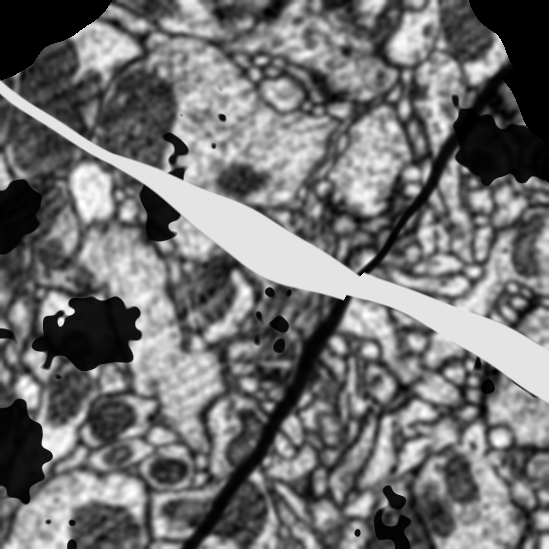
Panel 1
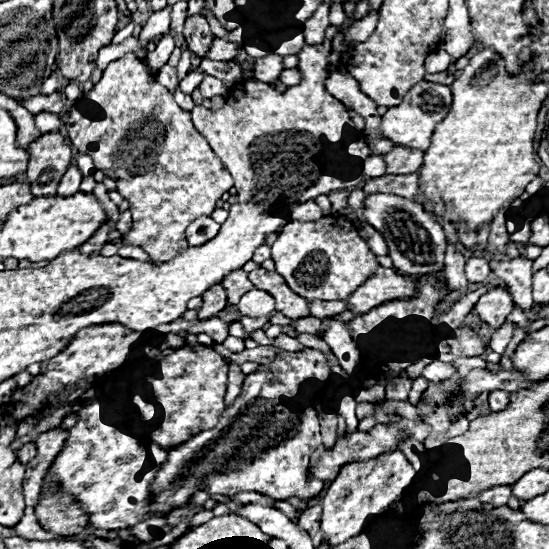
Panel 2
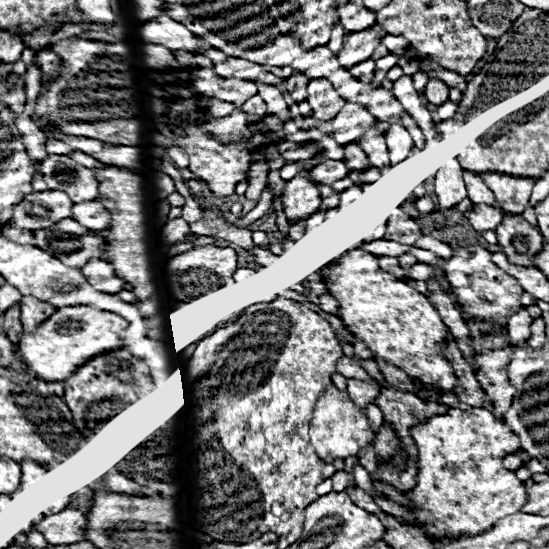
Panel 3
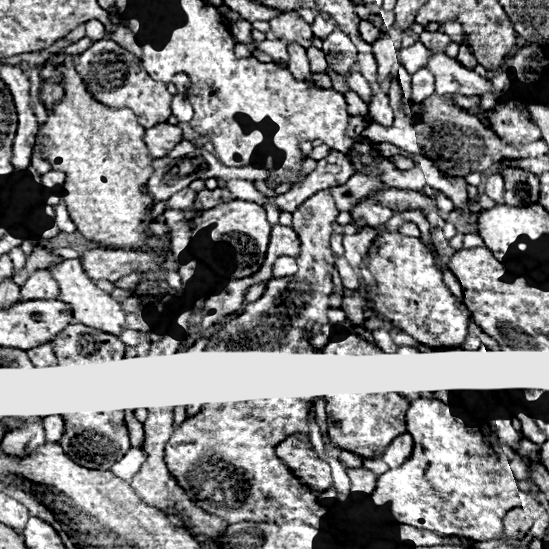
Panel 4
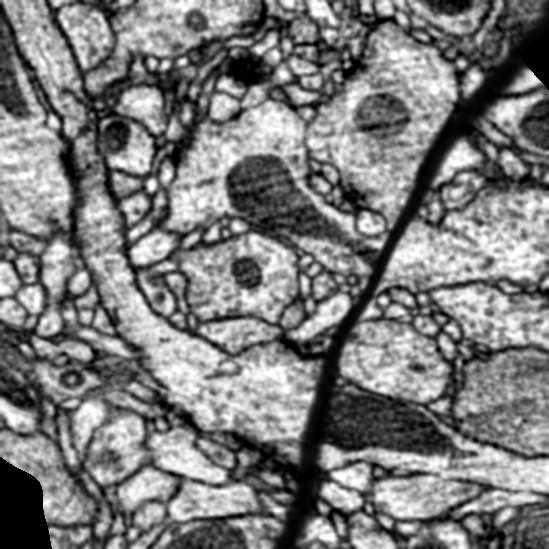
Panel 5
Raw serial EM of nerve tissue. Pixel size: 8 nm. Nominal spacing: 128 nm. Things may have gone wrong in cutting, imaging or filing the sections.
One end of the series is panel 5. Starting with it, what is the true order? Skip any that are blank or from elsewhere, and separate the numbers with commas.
5, 2, 4, 3, 1

